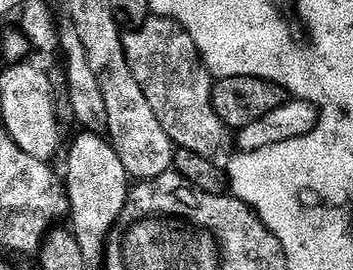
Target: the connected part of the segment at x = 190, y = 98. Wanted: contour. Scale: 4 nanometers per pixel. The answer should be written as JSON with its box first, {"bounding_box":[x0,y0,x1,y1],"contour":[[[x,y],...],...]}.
{"bounding_box":[127,22,225,158],"contour":[[[151,22],[143,32],[127,38],[127,57],[139,84],[147,92],[154,106],[154,124],[163,128],[163,133],[180,149],[188,149],[201,157],[214,158],[214,153],[223,145],[225,126],[217,119],[211,106],[213,79],[195,77],[191,71],[191,59],[181,55],[181,45],[173,43],[171,29],[164,22]]]}

